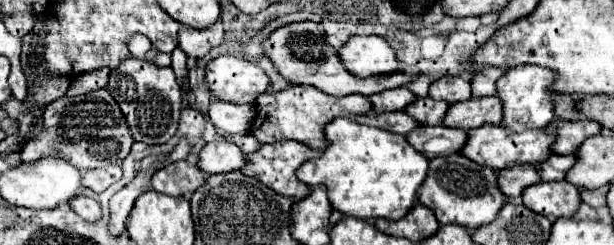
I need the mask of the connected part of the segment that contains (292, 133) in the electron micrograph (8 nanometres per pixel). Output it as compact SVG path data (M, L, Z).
M293 85L279 93L263 93L255 101L257 115L251 125L251 133L261 143L275 143L283 139L297 139L311 149L327 149L327 137L325 137L325 125L333 121L335 117L347 117L347 115L365 115L371 111L371 101L365 95L351 93L345 97L333 97L323 91L317 91L309 85Z

